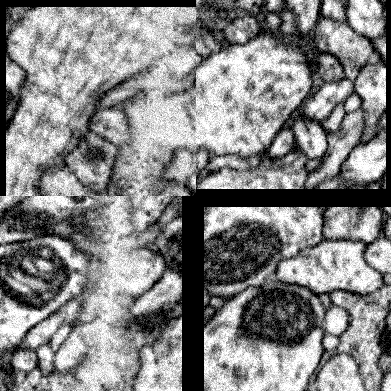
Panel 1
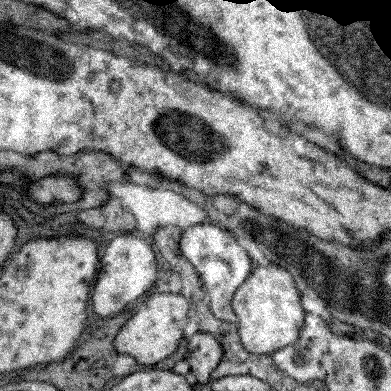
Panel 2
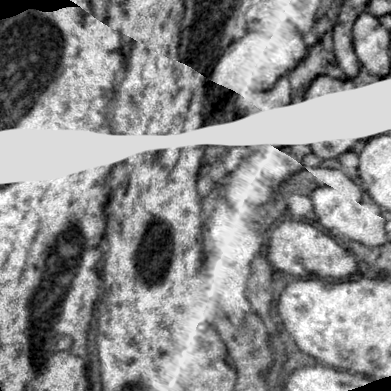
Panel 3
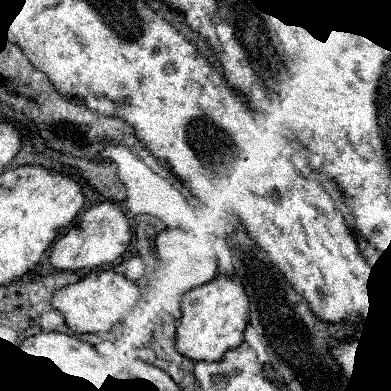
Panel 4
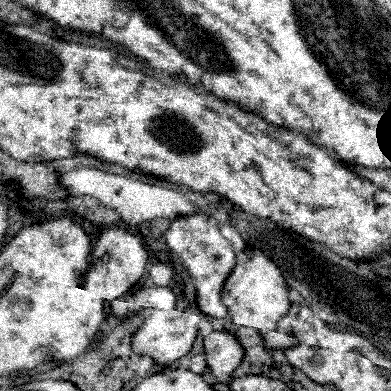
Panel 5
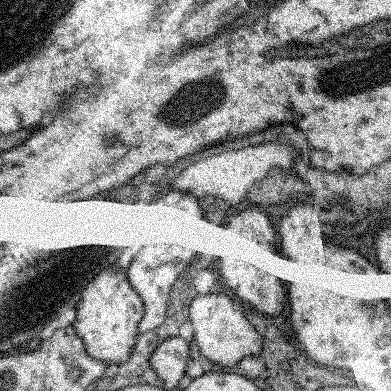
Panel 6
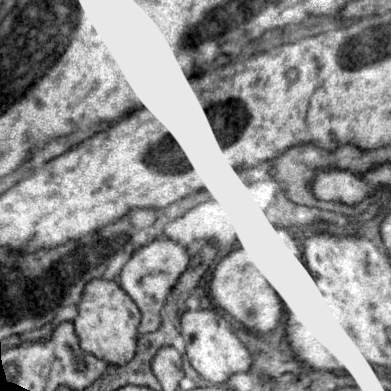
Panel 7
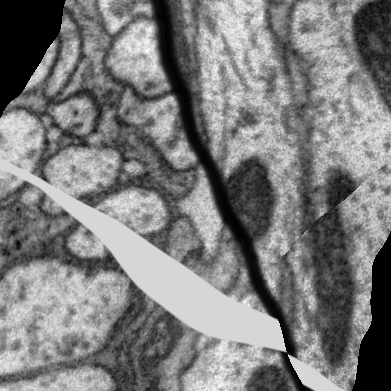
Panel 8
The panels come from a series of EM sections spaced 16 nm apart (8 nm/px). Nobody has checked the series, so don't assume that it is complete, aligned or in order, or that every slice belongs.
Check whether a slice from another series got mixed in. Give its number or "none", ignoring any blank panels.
1

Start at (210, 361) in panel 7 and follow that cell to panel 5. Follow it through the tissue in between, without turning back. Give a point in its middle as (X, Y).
(170, 334)

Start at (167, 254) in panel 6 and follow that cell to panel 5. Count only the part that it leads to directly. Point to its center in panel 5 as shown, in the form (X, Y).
(196, 239)

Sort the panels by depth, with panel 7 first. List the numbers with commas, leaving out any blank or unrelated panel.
7, 2, 8, 4, 6, 3, 5

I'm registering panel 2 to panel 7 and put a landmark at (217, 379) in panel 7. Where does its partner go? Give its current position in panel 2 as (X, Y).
(147, 362)

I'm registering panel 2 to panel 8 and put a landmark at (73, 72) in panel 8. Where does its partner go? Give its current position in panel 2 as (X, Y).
(236, 374)

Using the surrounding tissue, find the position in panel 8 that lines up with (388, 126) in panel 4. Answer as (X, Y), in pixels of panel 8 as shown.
(390, 88)

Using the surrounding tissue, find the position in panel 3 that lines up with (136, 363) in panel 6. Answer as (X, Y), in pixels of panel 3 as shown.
(315, 63)

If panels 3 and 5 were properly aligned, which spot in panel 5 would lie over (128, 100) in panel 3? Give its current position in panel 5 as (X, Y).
(304, 153)

